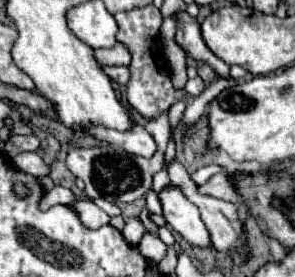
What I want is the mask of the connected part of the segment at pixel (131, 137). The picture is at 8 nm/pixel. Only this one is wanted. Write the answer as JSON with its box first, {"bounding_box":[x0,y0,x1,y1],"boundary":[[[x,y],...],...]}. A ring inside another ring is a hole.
{"bounding_box":[90,125,156,157],"boundary":[[[134,125],[128,133],[120,133],[120,131],[104,129],[104,127],[90,127],[90,135],[96,139],[102,139],[102,141],[108,141],[114,147],[120,147],[132,155],[152,157],[156,153],[156,143],[154,143],[152,135],[140,125]]]}

